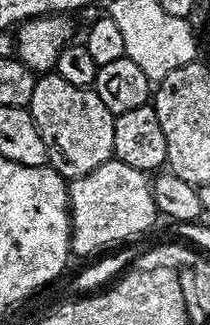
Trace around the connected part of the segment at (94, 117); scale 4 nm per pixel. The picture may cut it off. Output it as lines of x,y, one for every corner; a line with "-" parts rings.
57,74
39,75
34,82
28,111
36,122
36,130
40,130
40,138
44,138
49,167
55,168
61,176
83,176
113,157
115,116
100,102
93,87
72,86
72,82

